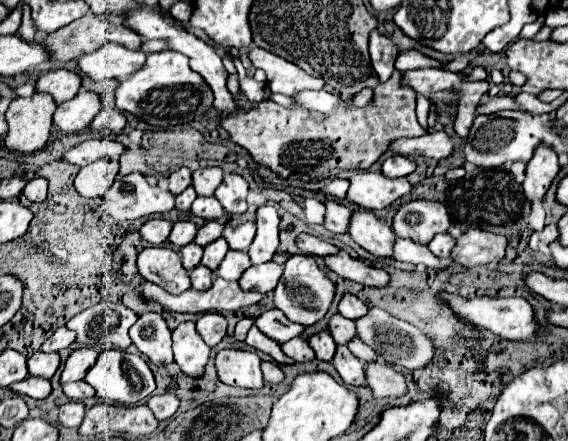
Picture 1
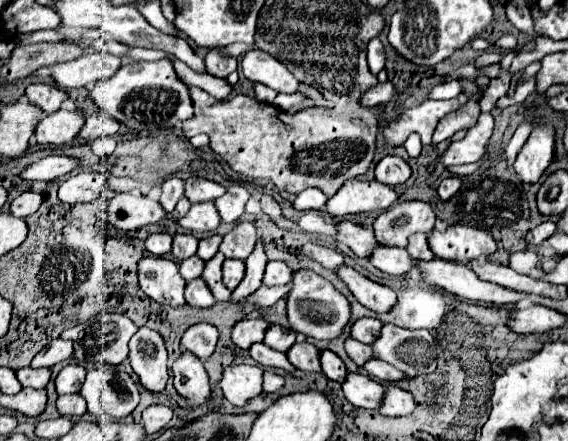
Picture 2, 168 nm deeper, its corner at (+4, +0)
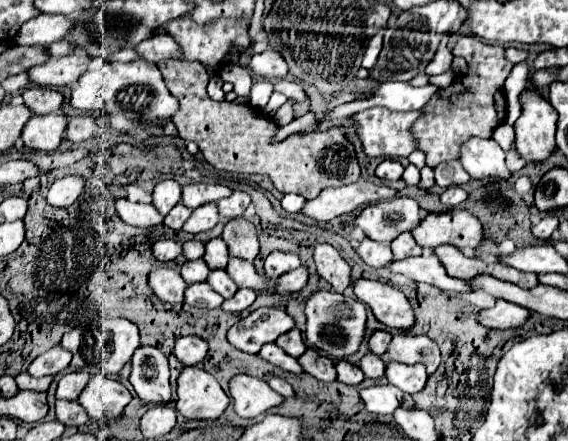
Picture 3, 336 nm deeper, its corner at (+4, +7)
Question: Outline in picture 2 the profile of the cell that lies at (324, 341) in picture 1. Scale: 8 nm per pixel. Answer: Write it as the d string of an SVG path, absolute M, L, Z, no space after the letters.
M320 350L320 362L322 362L322 372L336 382L344 382L346 376L346 366L340 360L338 354L334 354L332 350Z

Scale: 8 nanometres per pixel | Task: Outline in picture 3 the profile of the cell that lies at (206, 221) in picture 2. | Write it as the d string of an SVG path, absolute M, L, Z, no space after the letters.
M210 203L192 211L190 219L184 225L184 231L202 233L202 231L210 231L212 227L216 227L216 223L218 223L218 209L216 209L216 203Z

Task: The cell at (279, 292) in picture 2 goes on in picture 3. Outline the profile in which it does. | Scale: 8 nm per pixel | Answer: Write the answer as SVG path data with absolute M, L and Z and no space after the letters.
M298 267L278 279L278 291L280 293L294 293L294 291L304 289L306 283L308 283L308 269Z

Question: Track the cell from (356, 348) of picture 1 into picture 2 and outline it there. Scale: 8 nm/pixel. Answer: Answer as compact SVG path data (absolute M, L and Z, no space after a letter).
M370 358L370 360L366 360L362 368L364 368L368 374L376 376L378 380L386 380L386 382L396 382L396 380L406 378L400 370L396 370L394 366L390 366L390 364L384 362L384 360L378 360L378 358Z

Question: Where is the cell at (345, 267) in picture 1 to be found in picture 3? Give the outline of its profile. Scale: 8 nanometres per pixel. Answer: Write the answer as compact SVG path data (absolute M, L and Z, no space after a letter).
M360 279L354 283L356 297L368 305L374 317L390 329L410 331L416 323L412 305L404 297L404 293L382 281Z

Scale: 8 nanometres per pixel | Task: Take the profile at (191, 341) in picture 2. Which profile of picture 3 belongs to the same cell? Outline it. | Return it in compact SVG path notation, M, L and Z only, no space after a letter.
M192 335L180 337L174 347L176 359L186 367L192 367L192 365L198 365L200 361L204 361L206 353L208 353L208 343L200 337L192 337Z

